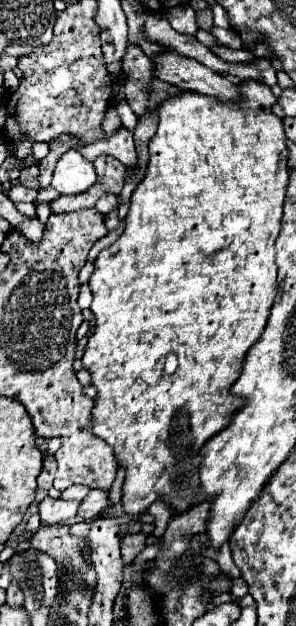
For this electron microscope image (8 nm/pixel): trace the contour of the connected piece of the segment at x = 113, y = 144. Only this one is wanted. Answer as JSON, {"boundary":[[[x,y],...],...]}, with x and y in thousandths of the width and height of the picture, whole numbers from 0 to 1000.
{"boundary":[[[409,201],[368,220],[348,220],[341,227],[314,227],[287,240],[260,240],[260,243],[280,246],[294,256],[321,256],[341,246],[368,246],[368,249],[402,252],[422,265],[449,265],[463,259],[463,246],[456,246],[456,233],[449,233],[449,214],[422,201]]]}

